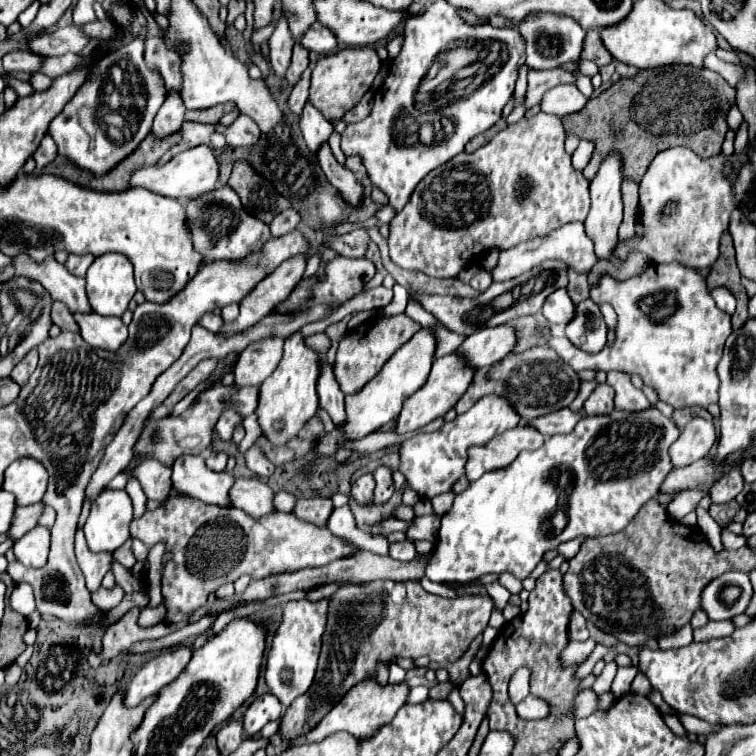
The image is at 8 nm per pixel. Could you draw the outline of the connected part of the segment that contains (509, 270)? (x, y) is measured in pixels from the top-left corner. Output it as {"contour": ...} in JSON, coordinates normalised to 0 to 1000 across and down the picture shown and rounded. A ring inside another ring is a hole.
{"contour":[[[755,294],[724,310],[724,315],[705,315],[702,320],[692,320],[687,325],[679,325],[676,331],[665,331],[660,339],[660,349],[652,357],[647,357],[647,362],[652,373],[668,373],[694,362],[697,357],[702,357],[705,352],[713,352],[713,347],[721,347],[721,344],[742,344],[742,347],[750,347],[750,352],[758,354],[761,360],[779,362],[779,357],[790,349],[790,341],[787,341],[787,325],[782,325],[782,317],[776,315],[774,296]]]}

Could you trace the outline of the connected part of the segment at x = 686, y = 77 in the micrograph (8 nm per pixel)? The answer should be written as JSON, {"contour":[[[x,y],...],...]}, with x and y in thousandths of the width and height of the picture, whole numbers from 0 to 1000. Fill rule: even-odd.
{"contour":[[[893,85],[893,87],[848,93],[840,103],[832,103],[832,106],[821,103],[819,108],[808,111],[808,116],[803,116],[792,127],[782,130],[774,138],[771,146],[745,153],[742,161],[745,161],[750,177],[761,177],[763,183],[779,185],[779,188],[787,190],[787,201],[784,201],[779,217],[774,220],[771,233],[784,238],[795,212],[808,198],[819,198],[827,206],[832,206],[832,222],[835,222],[832,233],[845,241],[851,235],[856,220],[866,209],[866,204],[885,196],[885,193],[911,193],[914,198],[919,198],[930,209],[946,206],[954,198],[954,190],[956,190],[956,183],[959,183],[959,172],[962,172],[959,151],[962,151],[970,132],[972,132],[972,116],[967,116],[954,103],[954,98],[940,95],[935,90],[925,93],[925,90]]]}

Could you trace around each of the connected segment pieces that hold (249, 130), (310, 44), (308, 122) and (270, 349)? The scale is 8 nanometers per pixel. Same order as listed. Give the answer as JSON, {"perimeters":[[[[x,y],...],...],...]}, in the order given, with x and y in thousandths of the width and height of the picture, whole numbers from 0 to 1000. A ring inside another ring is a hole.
{"perimeters":[[[[316,151],[316,156],[303,169],[295,169],[290,164],[287,172],[300,180],[300,193],[303,196],[332,193],[332,190],[337,190],[345,183],[345,172],[340,169],[340,164],[332,156],[321,153],[321,151]]],[[[419,29],[406,40],[406,45],[398,50],[398,61],[403,61],[411,69],[419,71],[438,71],[446,66],[448,56],[443,56],[438,40],[433,34],[422,34]]],[[[409,135],[403,138],[401,143],[401,151],[398,151],[398,175],[401,175],[401,183],[409,193],[409,198],[419,198],[427,188],[435,185],[435,177],[440,175],[440,167],[435,164],[433,156],[427,156],[427,151],[422,151],[422,146],[417,146],[417,140],[411,140]]],[[[356,447],[348,452],[329,455],[308,487],[311,508],[316,511],[343,511],[369,481],[374,468],[374,450]]]]}

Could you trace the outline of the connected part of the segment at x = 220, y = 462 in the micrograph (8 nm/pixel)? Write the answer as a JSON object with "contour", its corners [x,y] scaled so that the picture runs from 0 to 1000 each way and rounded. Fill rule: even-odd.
{"contour":[[[279,598],[279,601],[274,603],[274,616],[276,616],[279,622],[284,622],[284,624],[292,624],[292,622],[298,622],[300,608],[303,608],[303,603],[300,603],[298,598]]]}

